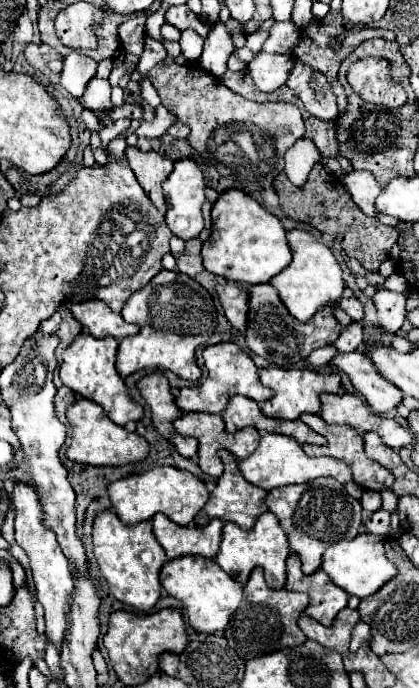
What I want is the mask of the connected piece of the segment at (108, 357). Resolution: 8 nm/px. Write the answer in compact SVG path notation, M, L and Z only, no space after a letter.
M81 332L63 352L63 364L59 368L59 376L67 388L71 388L75 394L87 400L97 402L115 424L125 426L127 422L137 422L143 416L143 408L129 398L123 378L115 370L117 344L119 342L115 338L95 338L87 332Z

